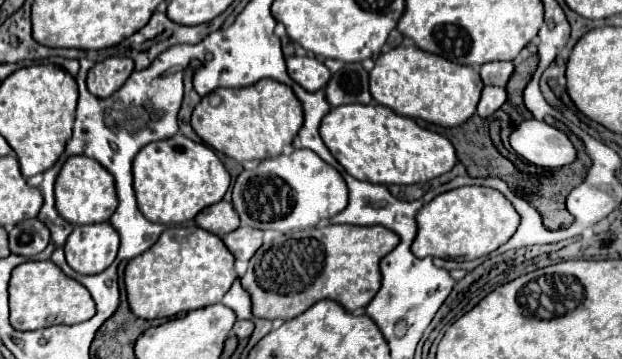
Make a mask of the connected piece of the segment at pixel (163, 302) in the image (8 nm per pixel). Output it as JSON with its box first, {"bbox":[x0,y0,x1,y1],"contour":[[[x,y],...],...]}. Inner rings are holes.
{"bbox":[125,227,237,319],"contour":[[[167,227],[157,243],[149,247],[149,251],[133,257],[125,267],[125,293],[129,309],[141,319],[171,319],[177,313],[187,313],[199,307],[207,307],[219,303],[221,297],[229,291],[233,281],[237,279],[237,271],[233,265],[233,255],[225,249],[223,241],[213,233],[207,233],[201,227]]]}

